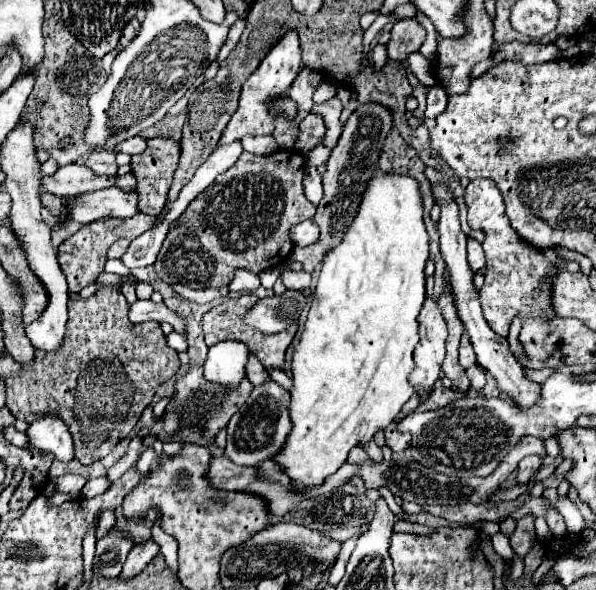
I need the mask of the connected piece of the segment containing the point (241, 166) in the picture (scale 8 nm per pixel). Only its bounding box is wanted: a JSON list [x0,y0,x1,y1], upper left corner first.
[154,150,316,288]

